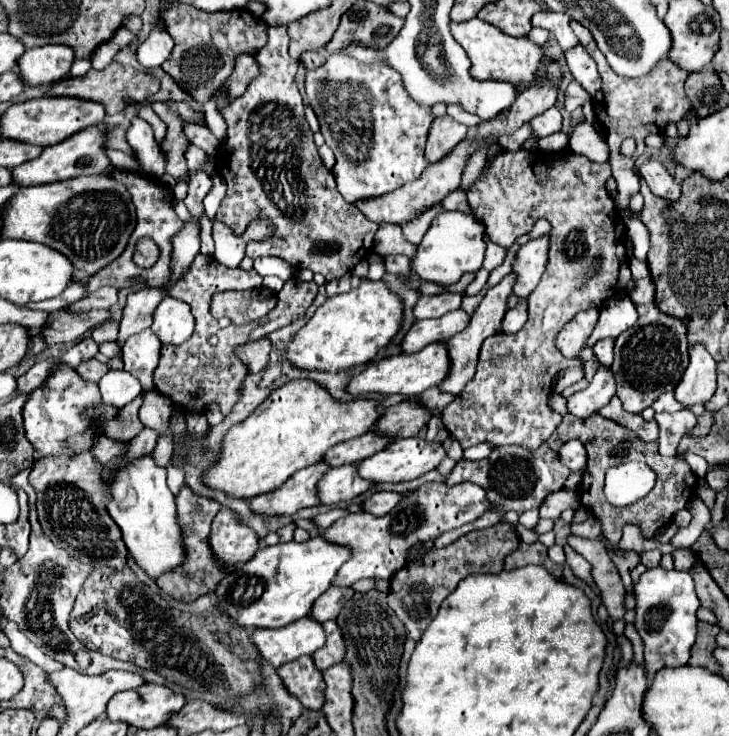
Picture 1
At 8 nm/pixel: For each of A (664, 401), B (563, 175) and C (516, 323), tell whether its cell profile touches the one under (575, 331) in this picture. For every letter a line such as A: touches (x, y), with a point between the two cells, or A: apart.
A: apart
B: touches (561, 328)
C: apart

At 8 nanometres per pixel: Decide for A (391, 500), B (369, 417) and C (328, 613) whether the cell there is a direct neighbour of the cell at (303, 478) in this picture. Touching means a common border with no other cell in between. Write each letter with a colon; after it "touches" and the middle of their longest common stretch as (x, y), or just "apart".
A: apart
B: touches (286, 480)
C: apart

